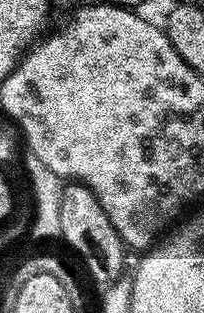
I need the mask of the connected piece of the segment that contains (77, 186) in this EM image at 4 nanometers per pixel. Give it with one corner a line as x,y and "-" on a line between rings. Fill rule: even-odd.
81,182
63,185
60,196
60,237
82,257
86,270
101,284
110,284
119,277
122,265
126,262
127,251
122,245
122,238
112,228
112,220
104,212
100,200

